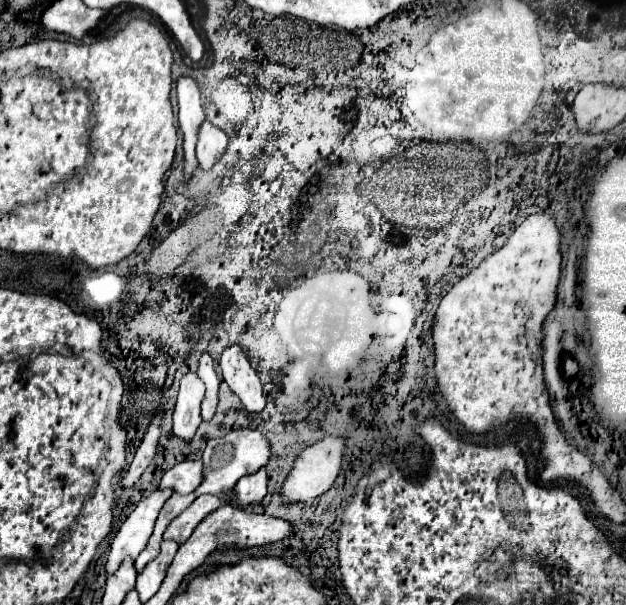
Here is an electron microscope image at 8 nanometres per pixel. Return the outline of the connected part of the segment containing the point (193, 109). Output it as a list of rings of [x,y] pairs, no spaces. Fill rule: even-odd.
[[[181,76],[177,80],[177,98],[179,98],[179,126],[183,132],[183,148],[185,148],[185,178],[191,178],[191,174],[197,168],[197,158],[195,158],[197,130],[205,120],[201,106],[201,90],[191,76]]]

